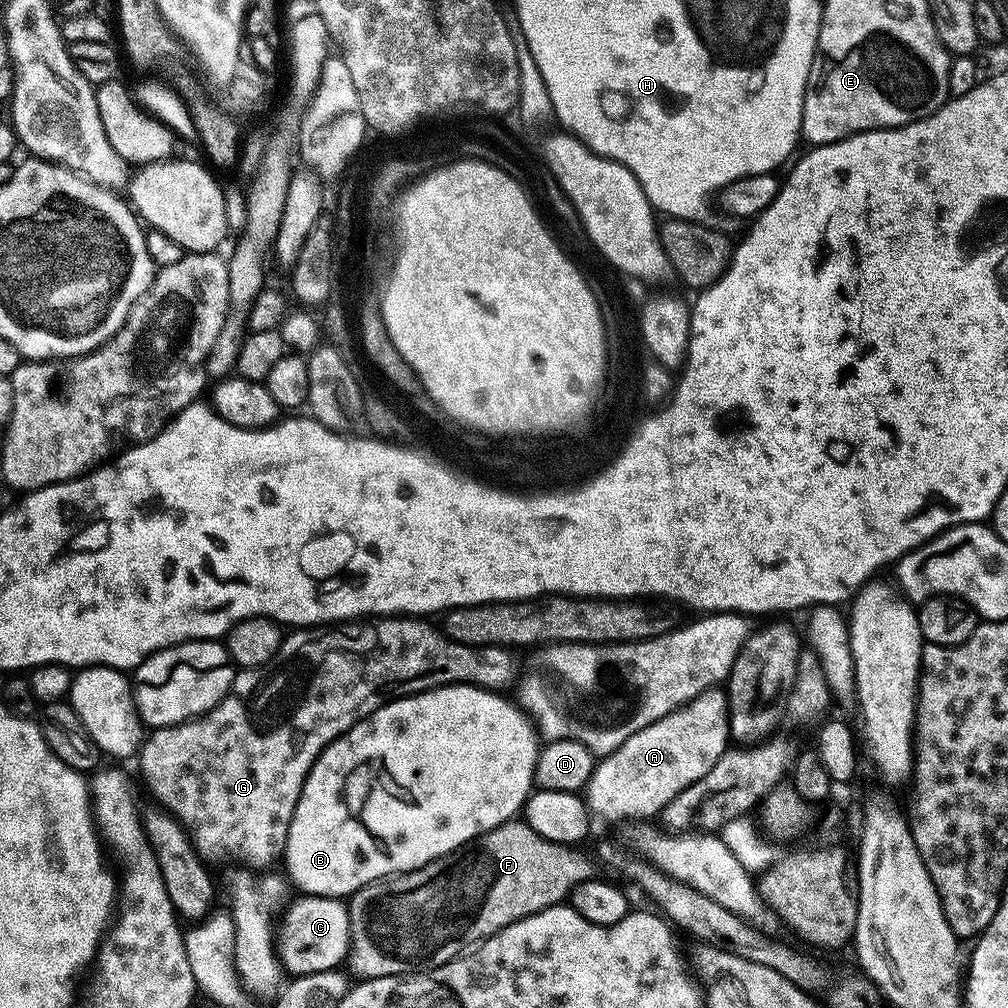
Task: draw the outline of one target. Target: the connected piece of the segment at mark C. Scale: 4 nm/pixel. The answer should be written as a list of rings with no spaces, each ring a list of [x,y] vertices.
[[[307,894],[293,899],[282,918],[282,931],[278,936],[278,955],[285,969],[292,976],[305,976],[322,970],[340,968],[348,959],[348,949],[352,946],[348,906],[343,899],[334,896],[309,896]]]

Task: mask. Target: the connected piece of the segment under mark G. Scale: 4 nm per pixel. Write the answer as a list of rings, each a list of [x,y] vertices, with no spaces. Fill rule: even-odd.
[[[372,618],[367,622],[344,622],[339,626],[317,626],[293,631],[292,636],[289,635],[280,643],[278,654],[274,654],[270,662],[266,662],[260,668],[245,668],[237,671],[228,695],[215,708],[205,712],[203,716],[196,717],[195,720],[186,720],[183,724],[149,731],[138,753],[140,768],[144,771],[144,780],[148,783],[149,790],[161,800],[157,801],[187,828],[188,835],[196,845],[196,851],[207,854],[207,852],[220,852],[223,848],[237,848],[244,856],[272,856],[275,852],[277,855],[288,837],[290,822],[294,818],[294,810],[302,794],[304,778],[322,754],[324,747],[333,744],[344,732],[350,731],[357,720],[365,720],[367,716],[374,714],[374,710],[381,708],[386,701],[396,700],[399,696],[412,696],[415,692],[425,692],[431,688],[441,688],[444,684],[472,684],[476,688],[508,690],[504,688],[510,687],[512,683],[513,687],[517,683],[521,672],[515,651],[499,646],[471,648],[449,640],[443,631],[436,629],[435,632],[428,623],[429,621],[424,618]],[[268,718],[270,718],[270,728],[274,728],[274,732],[266,736],[262,734],[254,736],[254,730],[264,728],[262,724],[266,724]]]

